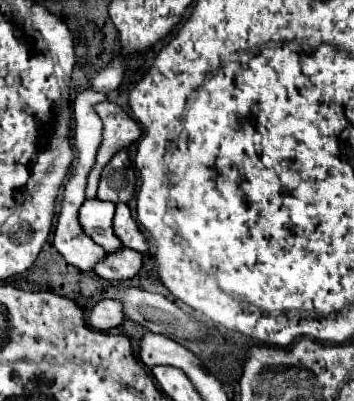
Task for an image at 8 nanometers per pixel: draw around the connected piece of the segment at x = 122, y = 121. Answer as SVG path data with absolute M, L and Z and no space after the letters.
M99 102L95 106L95 112L103 120L103 140L101 140L101 146L99 146L99 152L97 152L95 166L91 168L89 178L87 178L87 190L85 190L87 198L95 198L101 170L111 160L111 156L117 150L121 150L121 148L129 146L131 142L135 142L139 138L139 134L141 134L137 122L133 118L129 118L113 102Z

